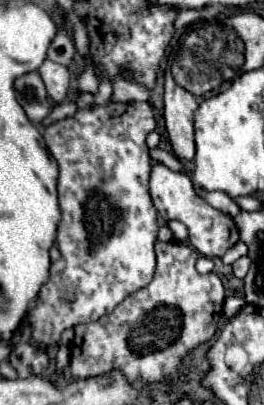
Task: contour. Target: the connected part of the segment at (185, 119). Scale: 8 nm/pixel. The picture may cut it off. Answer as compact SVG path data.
M167 72L165 78L165 96L163 96L163 118L167 126L167 134L171 140L171 148L179 160L193 160L195 158L194 122L193 114L197 106L208 93L195 98L181 86L177 86Z

